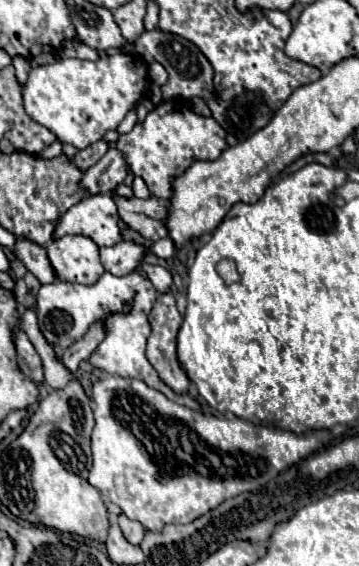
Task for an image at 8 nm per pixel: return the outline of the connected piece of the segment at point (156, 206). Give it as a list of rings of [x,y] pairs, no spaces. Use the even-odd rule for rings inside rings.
[[[111,194],[111,198],[117,204],[121,220],[137,230],[145,240],[155,242],[159,238],[167,236],[167,230],[163,226],[163,218],[167,214],[167,206],[159,200],[141,200],[141,198],[121,198],[117,194]]]

